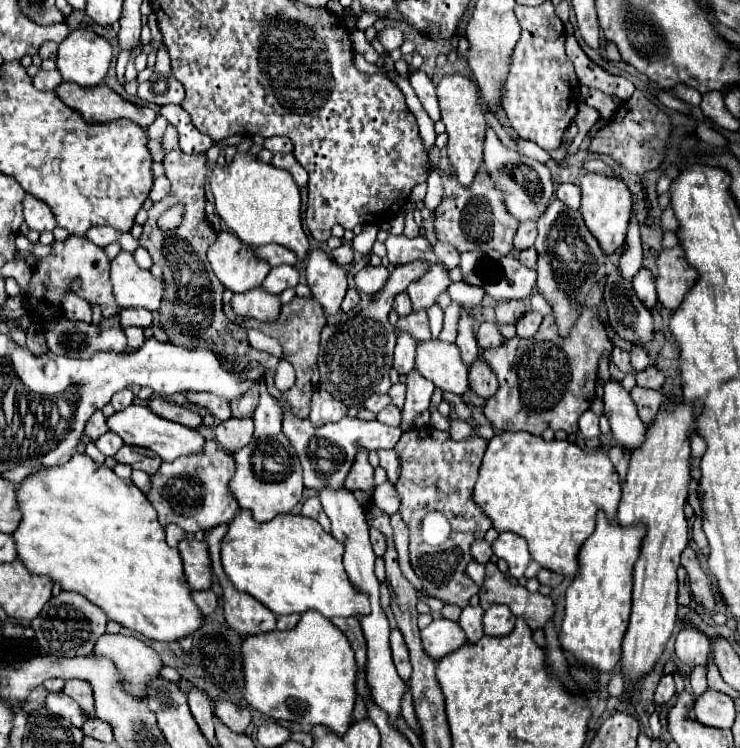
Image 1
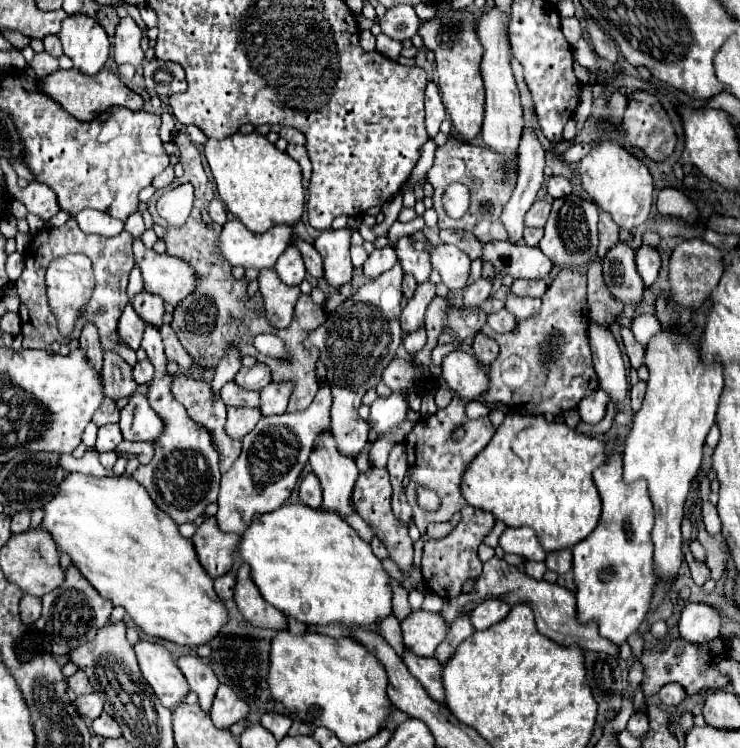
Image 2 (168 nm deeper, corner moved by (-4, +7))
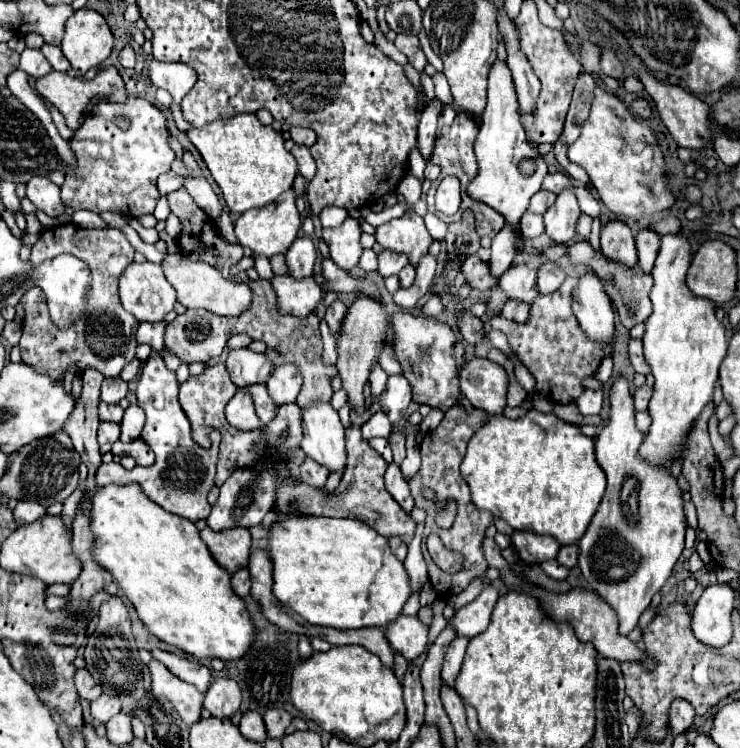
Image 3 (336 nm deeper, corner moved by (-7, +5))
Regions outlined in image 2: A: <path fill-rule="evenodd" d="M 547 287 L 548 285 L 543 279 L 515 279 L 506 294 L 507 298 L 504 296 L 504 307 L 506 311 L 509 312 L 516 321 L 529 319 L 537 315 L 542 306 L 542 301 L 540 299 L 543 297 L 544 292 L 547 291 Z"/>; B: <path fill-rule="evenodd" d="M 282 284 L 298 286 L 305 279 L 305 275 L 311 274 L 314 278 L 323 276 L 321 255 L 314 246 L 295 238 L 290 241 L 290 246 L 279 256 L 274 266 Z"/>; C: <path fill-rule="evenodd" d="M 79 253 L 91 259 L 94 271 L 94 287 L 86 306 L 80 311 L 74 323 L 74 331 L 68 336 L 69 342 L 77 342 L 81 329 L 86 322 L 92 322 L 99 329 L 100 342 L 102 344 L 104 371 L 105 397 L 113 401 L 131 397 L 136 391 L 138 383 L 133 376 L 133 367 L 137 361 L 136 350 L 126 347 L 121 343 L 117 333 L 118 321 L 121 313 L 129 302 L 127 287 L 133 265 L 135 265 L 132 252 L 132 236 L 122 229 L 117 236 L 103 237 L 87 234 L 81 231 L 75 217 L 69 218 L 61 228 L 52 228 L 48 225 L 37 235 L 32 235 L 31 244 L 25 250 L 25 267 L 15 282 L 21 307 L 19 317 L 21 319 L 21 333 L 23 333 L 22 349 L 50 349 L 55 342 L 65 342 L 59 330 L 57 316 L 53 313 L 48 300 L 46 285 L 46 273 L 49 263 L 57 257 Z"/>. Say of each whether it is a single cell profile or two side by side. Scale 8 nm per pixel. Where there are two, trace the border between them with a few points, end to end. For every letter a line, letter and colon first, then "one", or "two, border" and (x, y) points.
A: two, border (508, 292), (517, 296), (540, 298)
B: two, border (290, 245), (300, 254), (304, 268), (308, 272)
C: two, border (104, 350), (112, 349), (131, 366)

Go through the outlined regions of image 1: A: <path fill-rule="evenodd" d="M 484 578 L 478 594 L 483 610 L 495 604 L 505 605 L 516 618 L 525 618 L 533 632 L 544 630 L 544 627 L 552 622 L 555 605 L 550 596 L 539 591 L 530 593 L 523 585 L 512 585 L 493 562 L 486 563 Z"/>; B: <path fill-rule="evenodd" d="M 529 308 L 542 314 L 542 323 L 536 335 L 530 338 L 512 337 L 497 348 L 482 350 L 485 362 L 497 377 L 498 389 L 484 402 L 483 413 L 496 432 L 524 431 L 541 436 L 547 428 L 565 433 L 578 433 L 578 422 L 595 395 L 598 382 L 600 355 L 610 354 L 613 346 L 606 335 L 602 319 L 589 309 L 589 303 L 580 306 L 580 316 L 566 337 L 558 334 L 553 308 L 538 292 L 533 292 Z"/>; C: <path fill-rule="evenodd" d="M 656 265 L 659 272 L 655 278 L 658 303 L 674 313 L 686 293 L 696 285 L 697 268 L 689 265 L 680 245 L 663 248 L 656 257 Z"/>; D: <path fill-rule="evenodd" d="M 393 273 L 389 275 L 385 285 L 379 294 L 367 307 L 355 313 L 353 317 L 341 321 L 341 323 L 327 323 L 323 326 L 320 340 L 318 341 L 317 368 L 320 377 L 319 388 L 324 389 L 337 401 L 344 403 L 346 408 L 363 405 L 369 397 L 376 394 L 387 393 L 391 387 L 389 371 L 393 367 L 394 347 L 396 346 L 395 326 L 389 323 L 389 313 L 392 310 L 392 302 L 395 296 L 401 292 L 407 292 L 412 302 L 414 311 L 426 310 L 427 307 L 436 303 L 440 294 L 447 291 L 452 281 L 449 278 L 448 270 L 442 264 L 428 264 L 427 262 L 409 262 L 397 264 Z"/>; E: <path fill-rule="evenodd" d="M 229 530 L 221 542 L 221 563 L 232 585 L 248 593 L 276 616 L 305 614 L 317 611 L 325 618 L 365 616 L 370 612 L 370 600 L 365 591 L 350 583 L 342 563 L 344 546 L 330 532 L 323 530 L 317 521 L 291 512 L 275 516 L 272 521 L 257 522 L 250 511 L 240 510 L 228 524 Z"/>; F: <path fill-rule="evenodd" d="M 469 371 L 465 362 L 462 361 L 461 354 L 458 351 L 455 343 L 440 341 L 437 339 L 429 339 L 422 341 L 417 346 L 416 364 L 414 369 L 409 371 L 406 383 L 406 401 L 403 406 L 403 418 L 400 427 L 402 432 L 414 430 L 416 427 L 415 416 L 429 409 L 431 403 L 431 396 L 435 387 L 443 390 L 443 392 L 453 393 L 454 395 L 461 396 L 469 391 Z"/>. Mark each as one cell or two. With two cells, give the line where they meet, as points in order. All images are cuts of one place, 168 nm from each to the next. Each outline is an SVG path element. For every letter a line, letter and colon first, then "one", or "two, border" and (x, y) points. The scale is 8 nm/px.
A: one
B: one
C: one
D: two, border (430, 264), (418, 278), (408, 285), (406, 291)
E: one
F: two, border (414, 367), (425, 377), (435, 386)

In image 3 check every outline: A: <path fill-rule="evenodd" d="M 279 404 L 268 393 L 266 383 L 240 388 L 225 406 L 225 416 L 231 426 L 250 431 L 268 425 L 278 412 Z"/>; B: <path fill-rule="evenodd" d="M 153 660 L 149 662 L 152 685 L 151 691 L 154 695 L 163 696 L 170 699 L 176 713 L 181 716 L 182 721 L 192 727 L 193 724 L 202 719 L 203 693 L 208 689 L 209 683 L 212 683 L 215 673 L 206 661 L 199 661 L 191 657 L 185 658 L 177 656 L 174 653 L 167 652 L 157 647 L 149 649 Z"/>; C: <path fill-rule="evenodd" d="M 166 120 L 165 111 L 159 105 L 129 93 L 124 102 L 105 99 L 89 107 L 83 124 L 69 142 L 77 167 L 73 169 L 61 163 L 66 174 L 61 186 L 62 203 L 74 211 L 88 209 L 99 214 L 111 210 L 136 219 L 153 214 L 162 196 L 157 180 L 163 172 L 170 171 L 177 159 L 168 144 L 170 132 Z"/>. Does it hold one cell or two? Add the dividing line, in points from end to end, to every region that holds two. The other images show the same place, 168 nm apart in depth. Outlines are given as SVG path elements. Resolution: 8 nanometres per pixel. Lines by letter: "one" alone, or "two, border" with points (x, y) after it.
A: two, border (249, 387), (248, 390), (255, 414), (262, 425)
B: two, border (153, 659), (159, 660), (180, 679), (188, 681), (203, 692)
C: one

